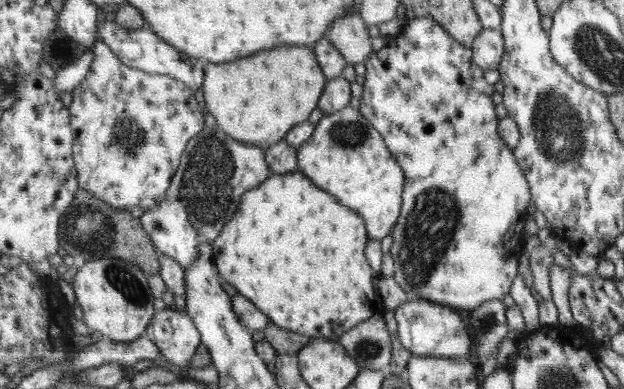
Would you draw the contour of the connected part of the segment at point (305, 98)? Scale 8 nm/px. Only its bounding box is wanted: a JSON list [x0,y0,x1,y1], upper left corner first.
[203,47,327,151]

